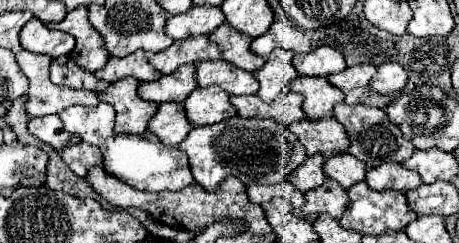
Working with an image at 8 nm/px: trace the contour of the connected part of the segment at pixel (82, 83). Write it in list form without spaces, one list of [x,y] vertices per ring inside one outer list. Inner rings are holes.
[[[58,57],[52,61],[50,67],[50,79],[56,85],[64,85],[70,89],[94,89],[94,91],[102,91],[106,89],[110,83],[96,79],[94,73],[90,73],[88,69],[82,69],[72,57]]]

